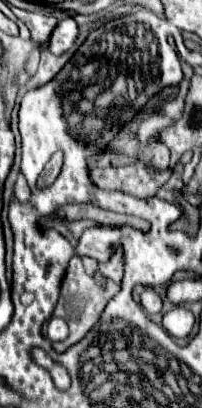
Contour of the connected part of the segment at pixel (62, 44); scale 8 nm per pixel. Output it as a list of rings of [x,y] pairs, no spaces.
[[[67,17],[67,19],[63,19],[63,21],[59,21],[59,25],[55,27],[55,31],[53,31],[53,35],[51,35],[51,51],[55,53],[55,55],[61,55],[61,53],[65,53],[67,49],[71,49],[71,45],[75,43],[75,39],[77,39],[77,35],[79,35],[79,25],[77,25],[77,21],[73,19],[73,17]]]

